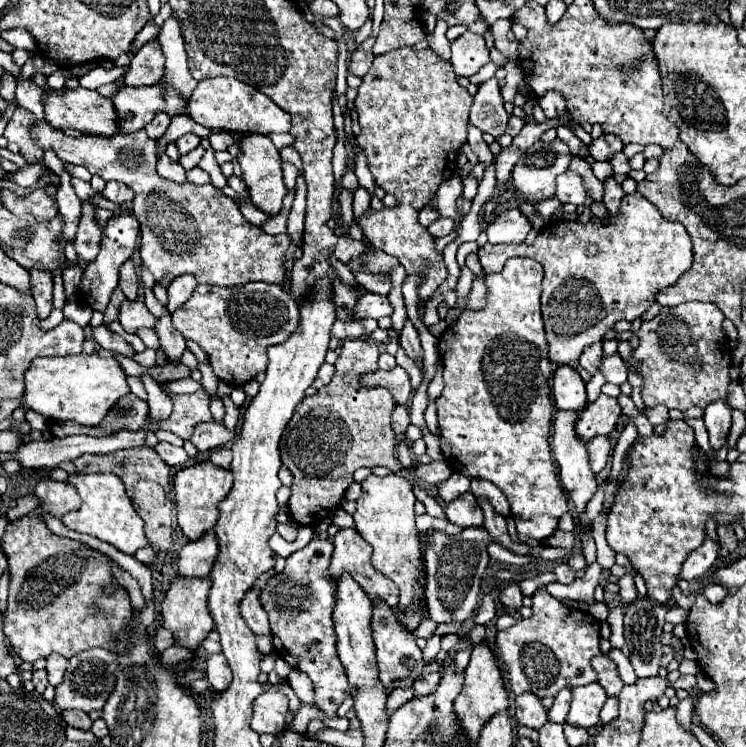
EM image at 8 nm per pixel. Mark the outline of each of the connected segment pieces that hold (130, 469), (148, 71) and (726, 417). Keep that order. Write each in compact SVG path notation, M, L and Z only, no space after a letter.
M130 448L130 450L118 450L112 454L82 454L80 458L72 460L76 470L80 474L102 474L112 472L116 474L128 494L132 494L132 488L138 480L156 480L164 488L170 486L172 468L156 454L154 448Z
M156 40L146 42L134 56L124 74L124 86L152 86L164 76L164 54Z
M712 402L712 406L704 410L704 422L710 434L710 448L712 452L718 452L726 444L730 432L730 408L724 406L724 402Z

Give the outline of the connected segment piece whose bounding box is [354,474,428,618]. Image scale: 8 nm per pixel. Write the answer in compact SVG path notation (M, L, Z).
M370 474L362 482L362 496L358 498L358 506L354 512L356 530L374 548L372 566L378 572L382 572L386 578L390 578L400 590L400 600L396 604L400 608L400 612L396 612L396 618L402 618L406 614L406 610L412 606L414 592L420 594L420 610L422 610L422 616L428 618L426 598L424 598L426 570L420 568L424 564L424 560L422 560L418 530L414 524L414 502L416 502L416 496L412 492L412 484L406 478L396 476L396 474L378 478L378 476Z

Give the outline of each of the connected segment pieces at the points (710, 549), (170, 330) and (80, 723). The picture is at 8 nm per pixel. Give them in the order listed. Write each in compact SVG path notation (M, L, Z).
M706 534L704 544L688 554L688 560L684 562L680 578L694 580L694 578L704 576L710 570L710 566L714 564L714 560L718 558L718 550L720 550L720 544Z
M170 314L162 316L158 320L158 326L156 326L156 334L160 338L160 344L162 344L162 350L166 352L168 356L168 362L174 364L174 366L180 366L180 356L182 352L186 350L186 340L184 336L172 326L172 320L170 320Z
M62 710L62 716L68 726L80 728L80 730L90 730L90 726L92 726L92 720L88 718L88 714L84 714L80 710Z

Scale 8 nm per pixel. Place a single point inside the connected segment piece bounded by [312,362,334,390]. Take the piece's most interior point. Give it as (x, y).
(326, 370)

